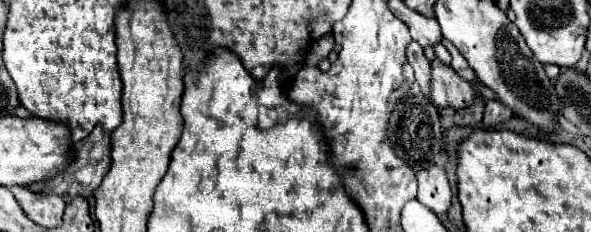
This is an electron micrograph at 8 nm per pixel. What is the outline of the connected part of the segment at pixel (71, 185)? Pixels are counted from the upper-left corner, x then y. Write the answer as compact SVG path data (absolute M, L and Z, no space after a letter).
M97 125L87 139L73 143L73 151L75 151L75 161L65 169L65 173L59 173L51 181L33 183L31 189L37 191L37 193L51 193L51 191L45 191L43 187L53 187L53 193L63 197L65 203L73 201L73 197L83 197L83 199L93 197L95 189L101 185L101 181L103 181L103 177L105 177L105 173L109 171L109 165L111 165L111 133L105 133L101 129L101 125Z

